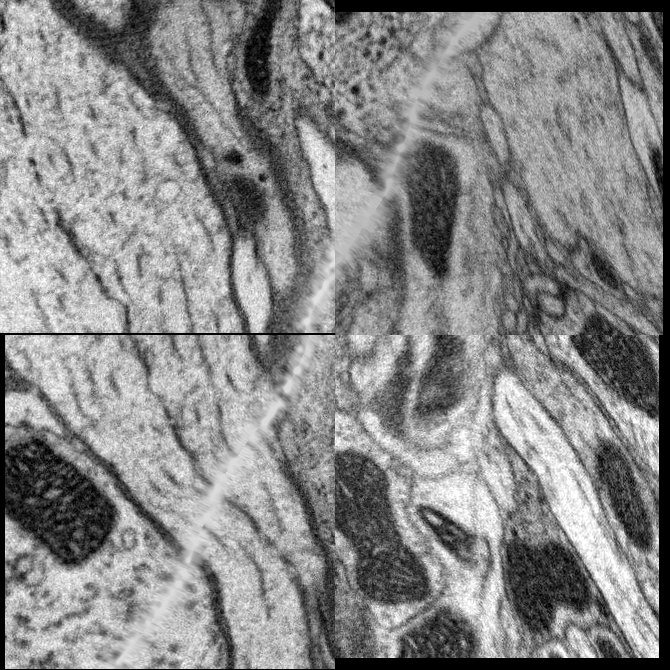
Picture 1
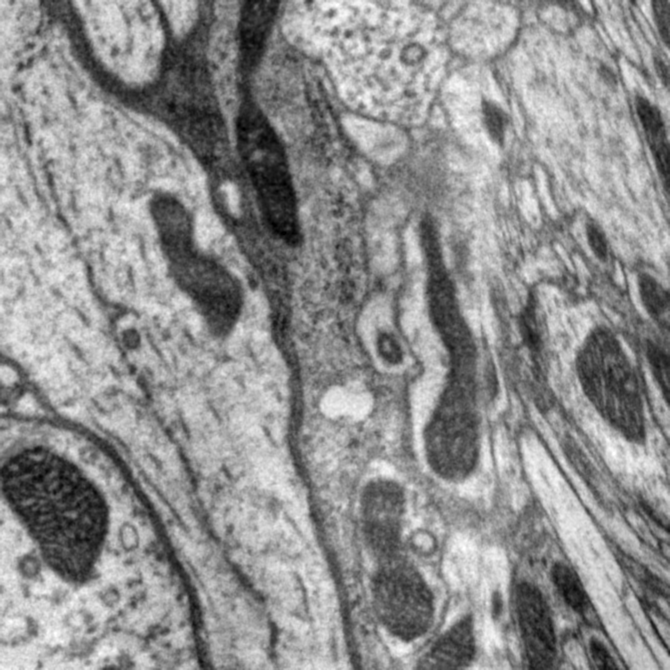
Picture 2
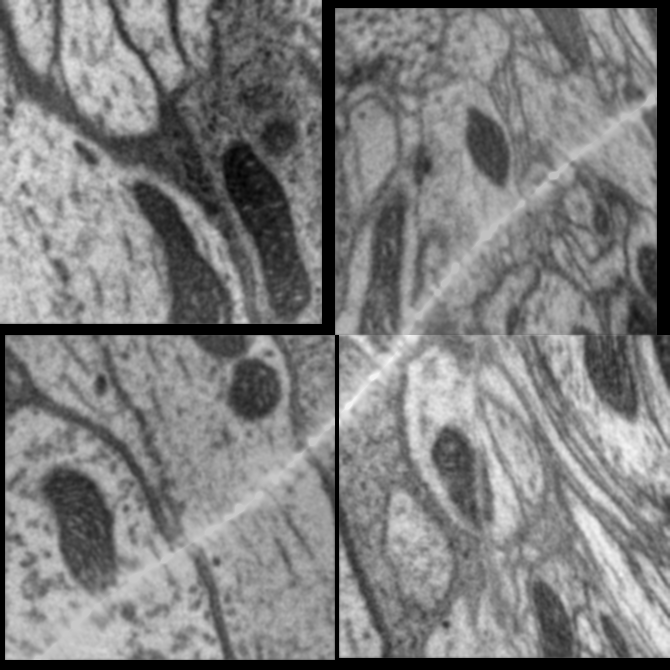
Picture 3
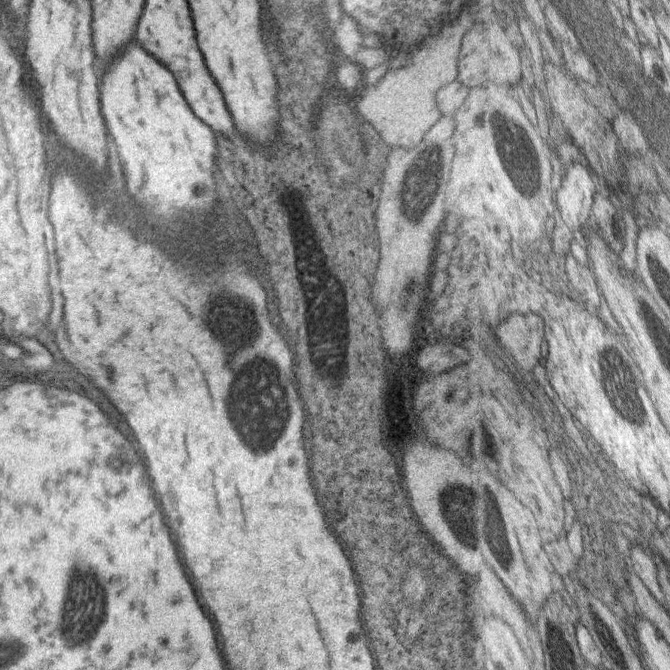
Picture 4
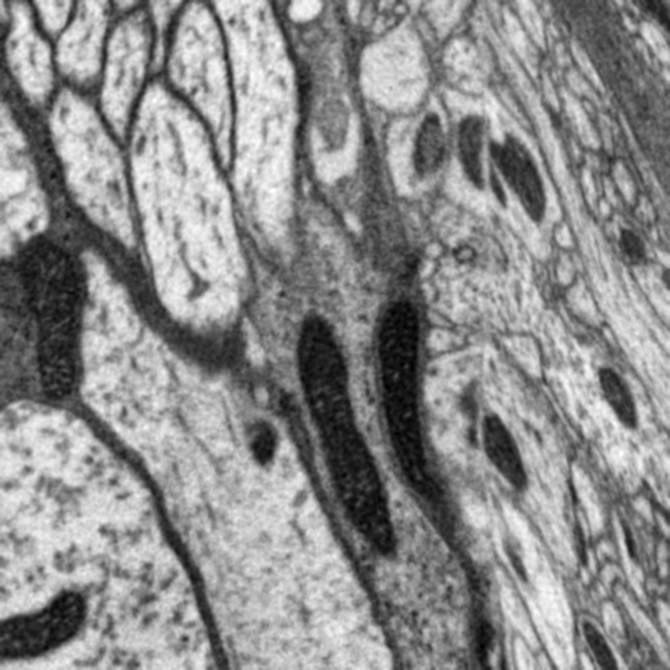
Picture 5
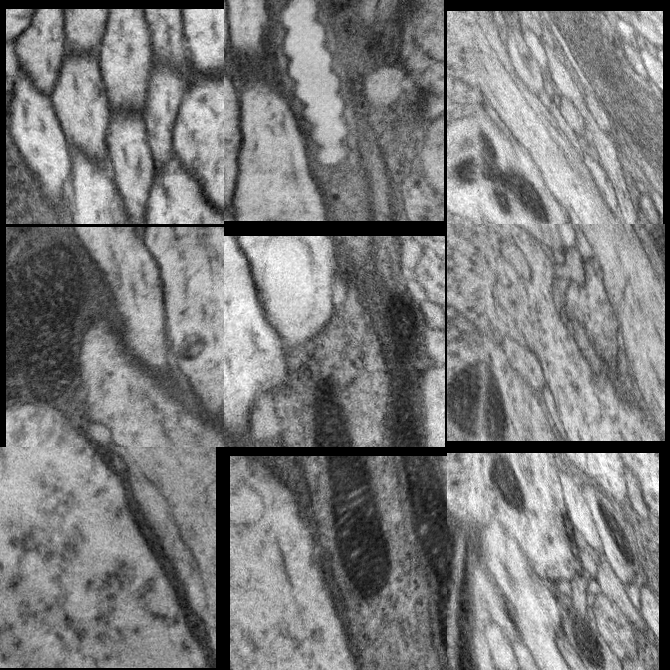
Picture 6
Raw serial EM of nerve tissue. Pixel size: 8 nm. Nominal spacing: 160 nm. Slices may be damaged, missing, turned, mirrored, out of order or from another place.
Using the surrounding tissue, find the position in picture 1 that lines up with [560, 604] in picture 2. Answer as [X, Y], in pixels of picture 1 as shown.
[569, 594]

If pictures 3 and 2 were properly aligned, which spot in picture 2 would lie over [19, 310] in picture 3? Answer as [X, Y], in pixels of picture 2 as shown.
[24, 316]

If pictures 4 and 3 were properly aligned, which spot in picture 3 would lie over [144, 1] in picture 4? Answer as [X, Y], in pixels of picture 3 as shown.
[118, 3]

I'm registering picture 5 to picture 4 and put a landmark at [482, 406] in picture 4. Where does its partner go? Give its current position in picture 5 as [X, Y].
[484, 391]

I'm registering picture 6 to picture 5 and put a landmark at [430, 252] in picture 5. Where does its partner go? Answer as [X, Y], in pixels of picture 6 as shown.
[421, 255]

